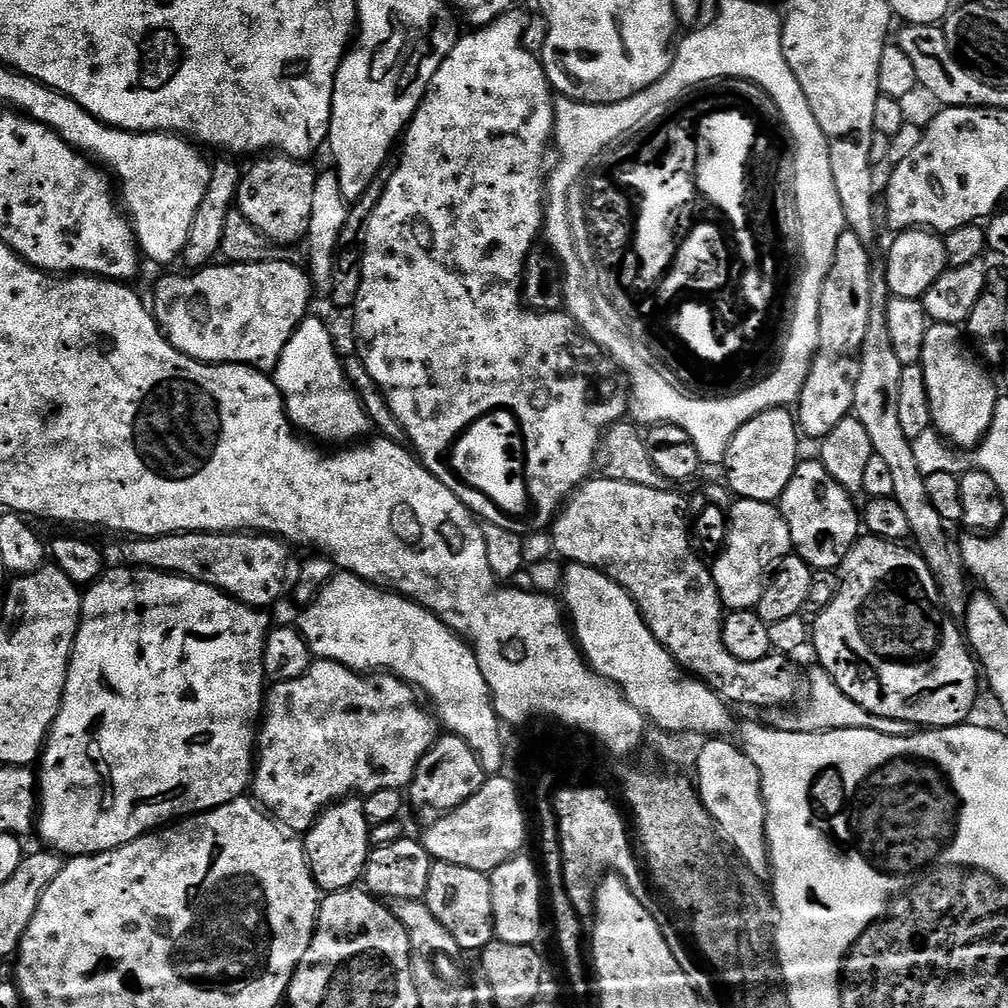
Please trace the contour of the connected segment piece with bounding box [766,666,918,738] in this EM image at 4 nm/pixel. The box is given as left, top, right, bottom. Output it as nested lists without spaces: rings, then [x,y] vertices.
[[[813,666],[806,672],[806,699],[804,708],[793,710],[788,706],[772,706],[767,709],[767,723],[783,732],[829,732],[830,730],[874,730],[878,734],[886,734],[890,738],[913,736],[917,725],[898,718],[882,718],[878,714],[870,714],[854,698],[846,695],[834,682],[834,678],[825,668]]]

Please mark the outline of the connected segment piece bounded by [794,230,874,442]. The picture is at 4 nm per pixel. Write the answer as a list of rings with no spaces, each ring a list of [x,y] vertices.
[[[844,231],[838,238],[838,250],[834,250],[834,262],[830,266],[830,274],[826,274],[826,282],[822,282],[822,290],[818,298],[818,346],[816,353],[812,359],[810,366],[810,374],[806,378],[806,386],[802,386],[802,394],[794,405],[794,415],[799,428],[805,437],[808,436],[813,442],[819,442],[824,439],[826,434],[830,434],[830,430],[834,430],[834,426],[838,426],[838,422],[842,422],[842,418],[846,418],[851,413],[854,406],[854,386],[858,386],[858,370],[860,369],[860,351],[862,350],[862,341],[866,338],[866,326],[870,326],[870,278],[872,277],[872,265],[874,257],[871,256],[869,245],[860,241],[856,235],[850,231]]]

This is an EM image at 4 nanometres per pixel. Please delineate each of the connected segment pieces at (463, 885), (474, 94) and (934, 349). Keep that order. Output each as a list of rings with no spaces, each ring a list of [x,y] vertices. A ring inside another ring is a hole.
[[[435,861],[430,870],[423,903],[434,918],[454,938],[461,953],[479,954],[495,937],[494,898],[490,890],[489,873],[470,870],[470,866],[454,866],[450,862]]]
[[[515,11],[505,12],[494,22],[485,24],[482,28],[469,31],[469,36],[461,35],[457,39],[454,50],[450,50],[450,54],[442,62],[442,66],[438,66],[434,78],[428,83],[428,91],[425,92],[424,99],[420,101],[419,108],[413,114],[411,122],[408,123],[408,127],[403,133],[402,145],[404,144],[404,149],[400,152],[400,165],[393,172],[390,172],[388,184],[384,188],[382,198],[376,204],[376,209],[370,214],[368,225],[364,228],[362,255],[360,258],[360,289],[354,305],[354,313],[356,312],[356,348],[354,348],[354,352],[355,355],[360,357],[360,361],[364,363],[366,370],[370,370],[370,378],[374,378],[374,382],[380,387],[380,393],[386,398],[394,418],[398,418],[407,443],[410,445],[411,451],[418,457],[419,463],[423,464],[426,470],[430,470],[430,474],[434,478],[438,478],[438,482],[442,482],[442,486],[446,486],[446,490],[453,492],[471,510],[473,516],[479,518],[484,524],[493,524],[496,527],[501,527],[502,530],[510,531],[514,535],[523,538],[531,536],[534,532],[545,531],[555,521],[556,513],[563,509],[566,498],[571,496],[585,480],[593,475],[594,469],[598,464],[600,439],[603,438],[604,431],[612,424],[621,423],[629,415],[630,385],[627,375],[622,371],[620,365],[603,348],[595,344],[588,335],[585,335],[583,329],[580,328],[574,317],[570,316],[567,311],[533,311],[526,306],[525,301],[522,299],[524,261],[528,259],[528,253],[533,251],[535,244],[532,243],[535,242],[536,235],[537,238],[541,235],[544,224],[546,199],[546,166],[544,168],[544,159],[548,156],[548,148],[550,152],[550,141],[553,139],[553,128],[556,125],[556,112],[554,109],[554,89],[548,82],[548,75],[544,73],[543,63],[533,53],[524,49],[522,34],[524,33],[525,21],[523,19],[519,20],[516,15]]]
[[[929,323],[926,346],[922,346],[919,364],[926,374],[926,394],[930,394],[932,428],[957,449],[975,449],[990,430],[998,393],[991,374],[987,372],[989,369],[977,359],[973,349],[966,343],[961,325]]]

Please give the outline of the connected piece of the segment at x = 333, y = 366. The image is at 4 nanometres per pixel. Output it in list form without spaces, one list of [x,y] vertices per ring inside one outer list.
[[[315,314],[305,316],[290,342],[286,342],[274,369],[274,379],[284,399],[288,421],[305,437],[336,444],[332,446],[348,446],[359,441],[363,437],[360,435],[370,428],[362,402],[344,373],[341,353],[336,353],[336,344],[327,326]]]

